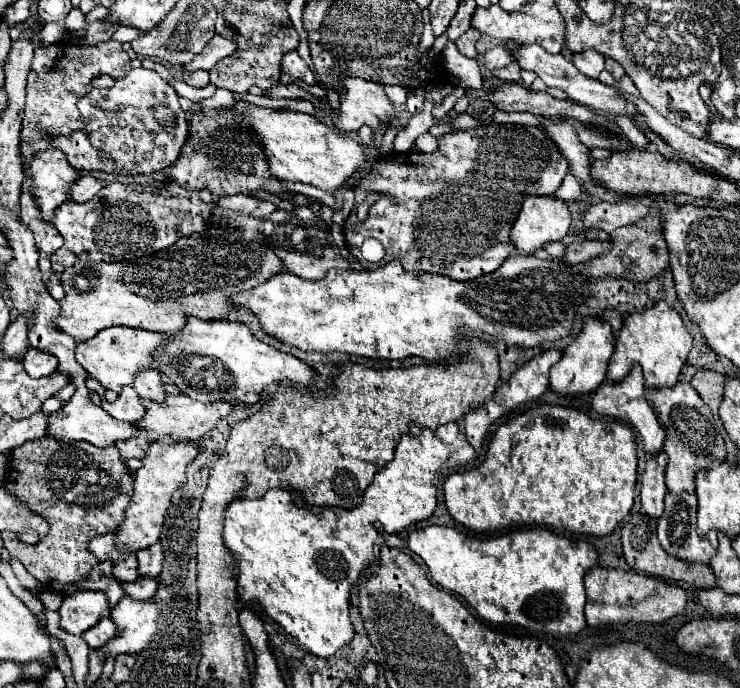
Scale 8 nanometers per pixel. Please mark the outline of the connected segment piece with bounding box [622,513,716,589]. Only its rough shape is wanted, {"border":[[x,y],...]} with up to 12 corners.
{"border":[[632,515],[622,527],[626,563],[640,573],[710,589],[708,563],[668,555],[656,519]]}

